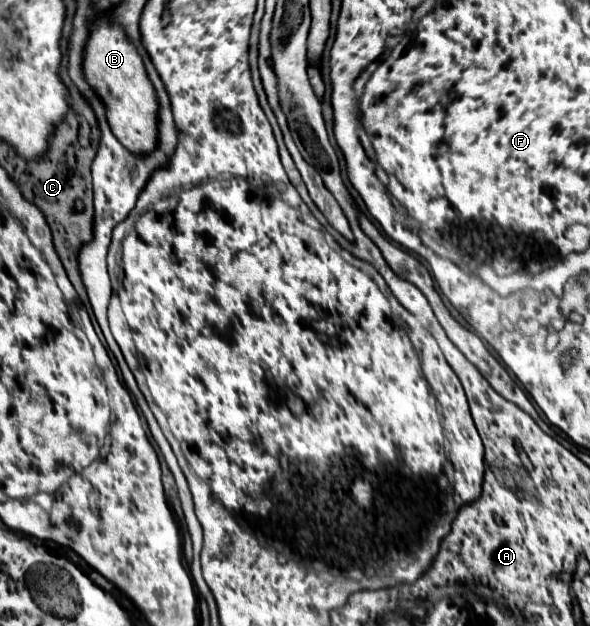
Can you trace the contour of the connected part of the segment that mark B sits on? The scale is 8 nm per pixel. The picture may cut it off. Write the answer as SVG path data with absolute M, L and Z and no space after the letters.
M97 21L85 51L85 75L107 105L109 125L115 137L133 153L149 153L157 143L157 95L145 73L143 61L121 27Z

